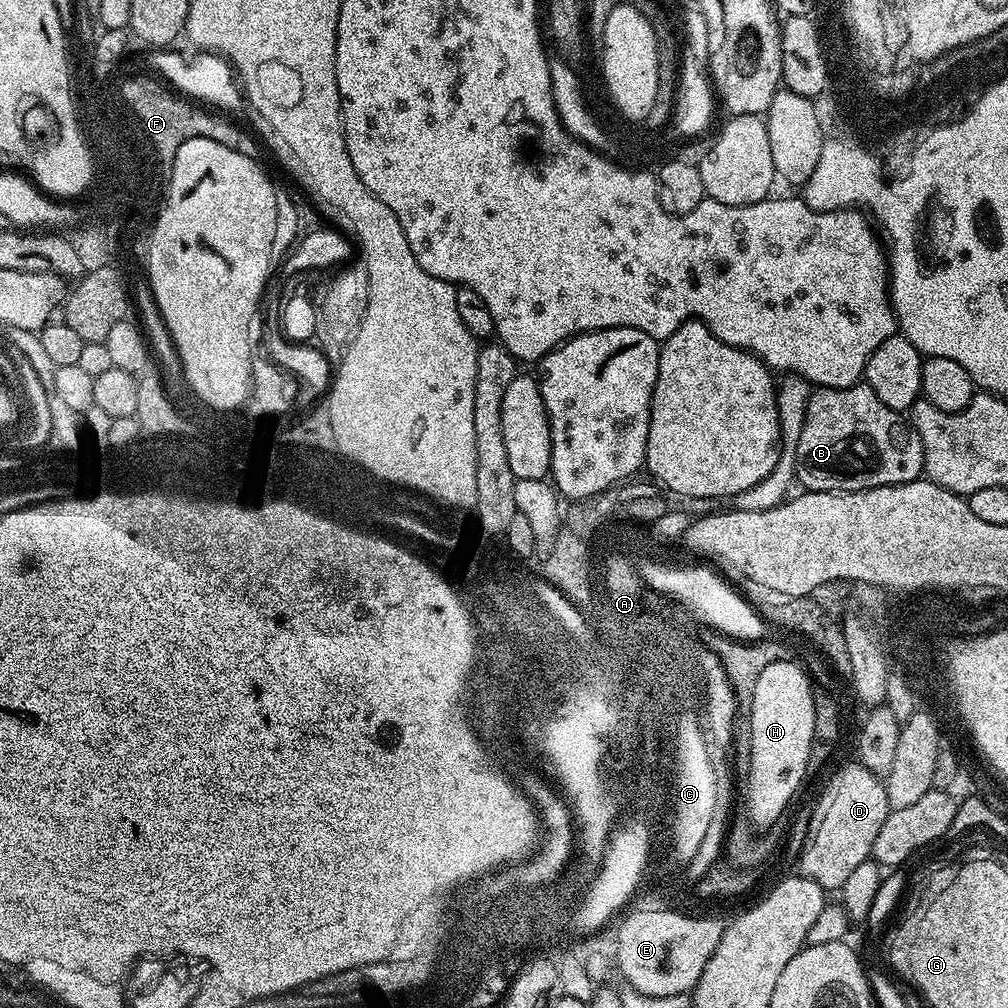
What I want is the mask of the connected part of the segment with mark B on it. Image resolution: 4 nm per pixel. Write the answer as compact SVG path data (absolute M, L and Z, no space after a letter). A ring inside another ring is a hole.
M863 382L851 388L820 388L806 406L806 422L796 447L796 480L810 492L861 492L867 488L905 484L921 479L924 451L918 434L901 413L890 410Z

